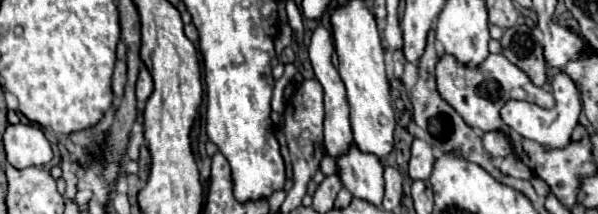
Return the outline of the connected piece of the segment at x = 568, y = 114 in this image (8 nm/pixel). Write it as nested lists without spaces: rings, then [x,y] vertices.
[[[559,72],[553,78],[553,94],[557,100],[553,110],[545,110],[545,108],[539,108],[537,104],[529,104],[523,100],[507,100],[505,106],[501,108],[503,122],[513,130],[517,130],[521,136],[535,140],[539,144],[545,144],[547,148],[563,148],[571,140],[571,132],[577,126],[577,120],[581,114],[581,96],[567,72]]]

